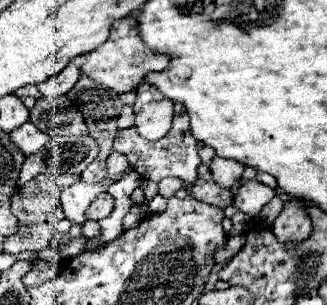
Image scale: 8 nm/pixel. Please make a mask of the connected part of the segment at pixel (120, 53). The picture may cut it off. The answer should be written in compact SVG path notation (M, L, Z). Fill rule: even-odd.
M130 16L130 26L122 26L122 20L116 22L116 26L110 32L110 38L102 46L92 50L90 54L80 56L80 72L100 82L102 86L116 90L116 94L126 94L136 90L150 72L162 72L168 66L168 62L170 56L146 48L144 40L138 34L138 22L134 16Z

